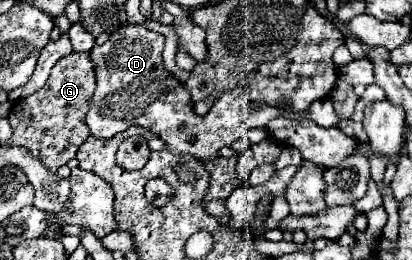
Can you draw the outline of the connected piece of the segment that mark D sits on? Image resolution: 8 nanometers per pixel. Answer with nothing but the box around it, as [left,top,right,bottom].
[84,26,280,162]

